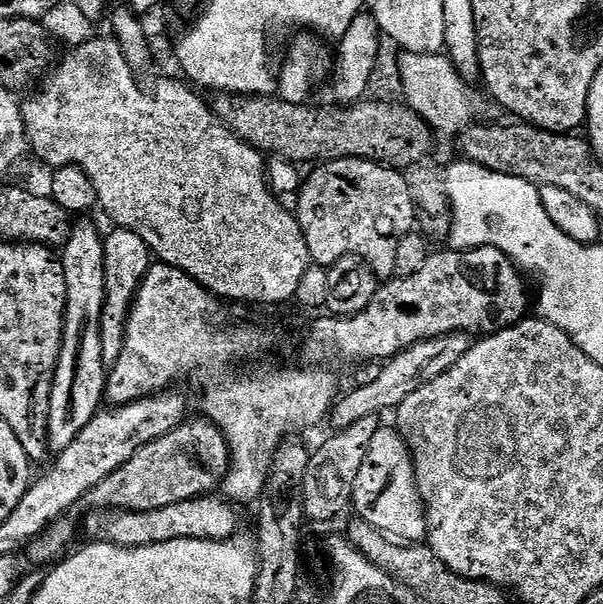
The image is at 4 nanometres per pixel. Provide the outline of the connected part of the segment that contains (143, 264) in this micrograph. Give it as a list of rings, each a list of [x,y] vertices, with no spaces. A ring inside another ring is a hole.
[[[116,227],[111,235],[103,238],[104,247],[104,283],[105,305],[101,315],[101,355],[108,367],[119,361],[120,353],[124,349],[124,337],[126,336],[127,317],[133,307],[133,301],[143,283],[144,277],[152,266],[152,252],[143,238],[132,230],[124,230]]]

